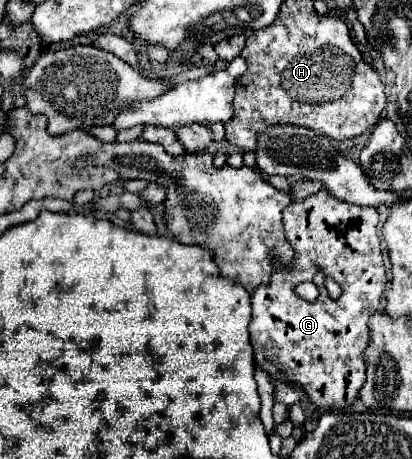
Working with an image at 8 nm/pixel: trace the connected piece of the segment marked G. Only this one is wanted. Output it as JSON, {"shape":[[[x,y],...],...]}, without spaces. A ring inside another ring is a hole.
{"shape":[[[325,189],[299,203],[289,203],[283,209],[285,237],[295,251],[293,269],[273,269],[269,285],[259,285],[253,291],[253,319],[249,323],[251,345],[255,351],[255,363],[271,379],[285,381],[303,387],[309,401],[323,409],[351,407],[357,399],[361,385],[365,383],[363,351],[369,341],[369,317],[377,311],[381,293],[385,289],[385,267],[377,237],[377,211],[361,205],[349,205],[331,197]],[[331,277],[343,289],[339,299],[331,299],[325,289],[325,279]],[[301,281],[311,281],[319,289],[319,297],[309,303],[301,299],[293,289]]]}

